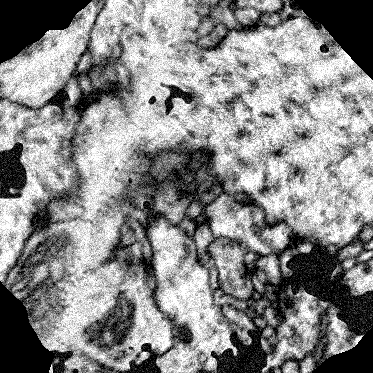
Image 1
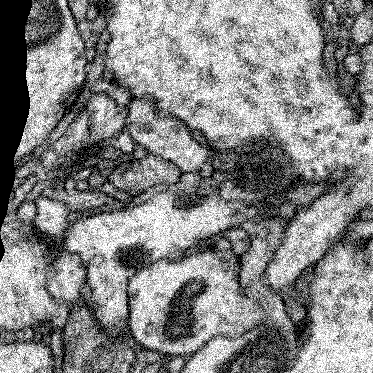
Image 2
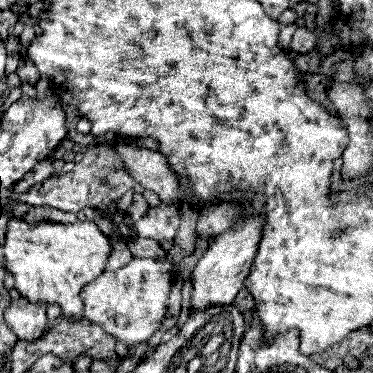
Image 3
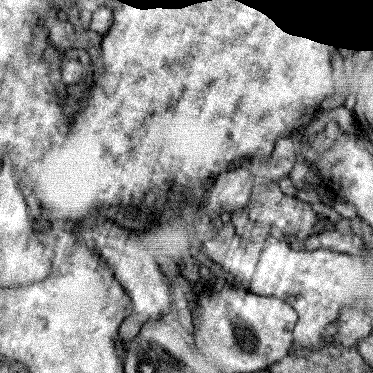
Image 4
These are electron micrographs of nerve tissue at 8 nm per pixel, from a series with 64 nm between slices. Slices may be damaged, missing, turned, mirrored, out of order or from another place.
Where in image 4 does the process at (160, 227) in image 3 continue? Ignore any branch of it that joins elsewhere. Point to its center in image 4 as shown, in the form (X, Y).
(197, 227)

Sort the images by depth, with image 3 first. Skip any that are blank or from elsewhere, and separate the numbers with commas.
3, 4, 1, 2

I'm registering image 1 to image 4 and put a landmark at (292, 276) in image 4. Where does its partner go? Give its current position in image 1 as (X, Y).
(194, 318)

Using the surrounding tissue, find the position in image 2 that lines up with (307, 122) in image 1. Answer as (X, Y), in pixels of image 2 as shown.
(223, 29)

